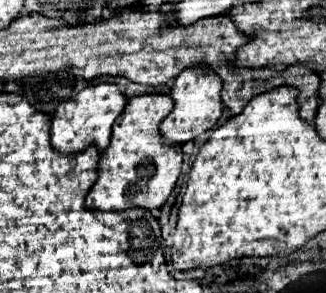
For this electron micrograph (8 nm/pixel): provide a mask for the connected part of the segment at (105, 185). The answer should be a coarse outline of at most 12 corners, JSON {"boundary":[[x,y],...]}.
{"boundary":[[165,93],[127,101],[85,207],[161,207],[181,149]]}

